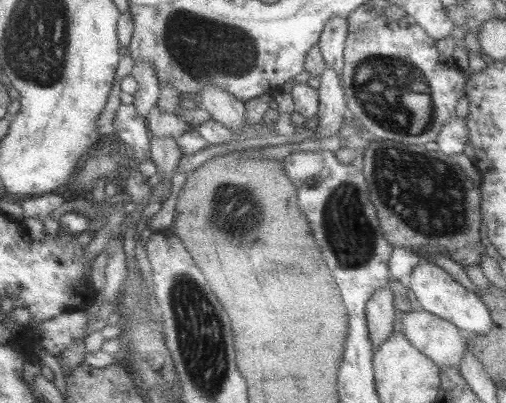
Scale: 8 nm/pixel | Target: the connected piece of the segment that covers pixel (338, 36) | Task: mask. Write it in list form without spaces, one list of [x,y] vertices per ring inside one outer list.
[[[334,16],[323,26],[317,43],[325,66],[331,67],[338,75],[340,75],[340,79],[343,70],[343,45],[347,35],[347,18]]]

